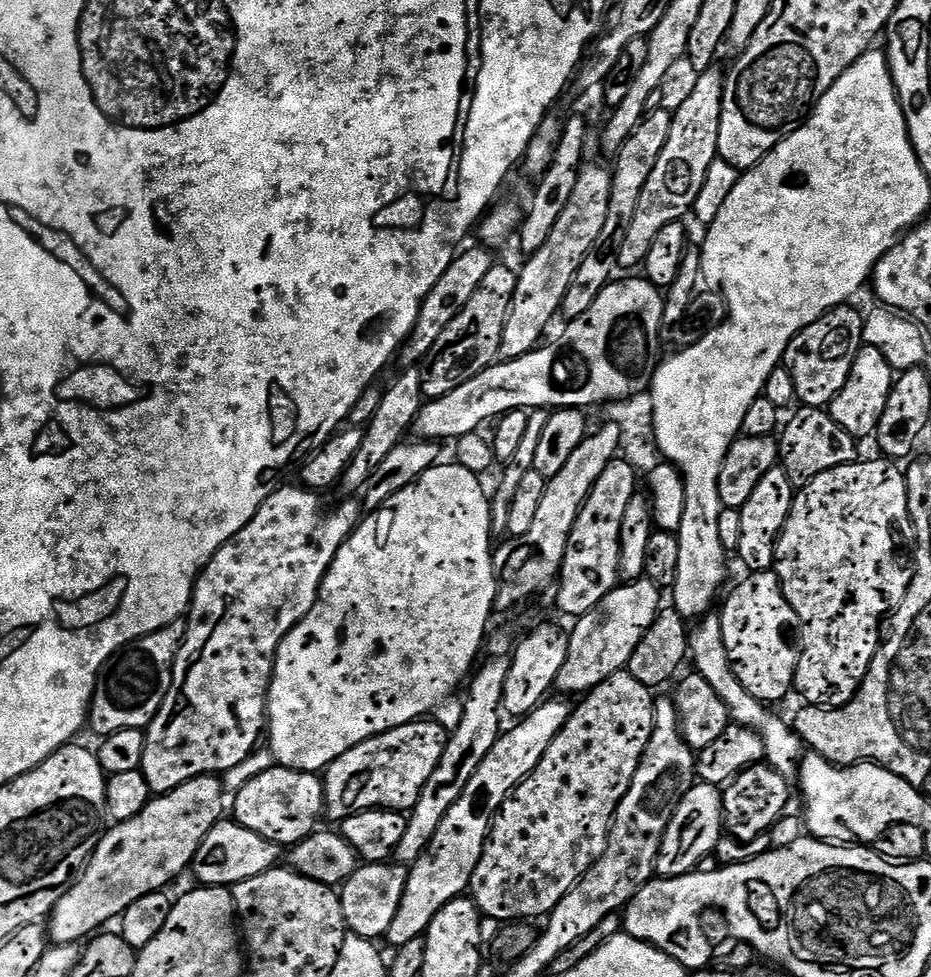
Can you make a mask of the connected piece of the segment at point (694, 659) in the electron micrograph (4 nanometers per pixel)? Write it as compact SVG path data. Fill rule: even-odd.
M719 615L702 616L691 625L688 634L688 654L690 664L696 667L693 668L695 675L706 678L706 682L710 682L714 694L718 694L718 698L722 698L722 702L728 707L731 723L742 728L751 728L762 738L764 760L767 765L782 776L795 777L799 773L800 761L805 755L806 745L789 721L787 724L782 717L775 716L768 709L771 707L766 706L765 701L751 696L742 686L742 682L738 682L730 658L726 654L726 646L722 638L722 622Z

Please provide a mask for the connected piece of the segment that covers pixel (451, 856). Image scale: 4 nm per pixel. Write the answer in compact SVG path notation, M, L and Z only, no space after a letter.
M545 699L527 716L517 719L512 729L501 731L500 736L490 746L490 754L482 758L482 766L474 770L474 778L466 782L466 790L446 810L430 846L421 854L416 863L408 868L408 881L402 902L398 906L398 914L394 914L394 922L390 922L390 930L386 937L393 949L406 946L406 942L414 942L414 938L423 936L428 931L430 922L434 922L434 914L442 910L451 900L461 899L469 891L472 875L482 858L482 850L488 841L488 831L492 828L492 819L496 811L504 805L506 798L531 774L542 762L542 754L554 742L554 738L566 726L572 716L573 705L564 700Z

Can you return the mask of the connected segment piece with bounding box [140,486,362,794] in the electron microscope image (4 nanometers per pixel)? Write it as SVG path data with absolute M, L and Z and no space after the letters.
M297 486L297 488L277 487L258 506L254 518L238 530L220 549L210 558L207 566L200 571L196 577L196 587L192 590L192 603L188 606L186 613L186 627L184 629L184 641L180 643L180 649L174 662L172 671L172 681L170 690L158 710L158 714L153 718L144 732L144 753L140 763L140 771L144 773L146 782L154 794L172 792L178 786L190 782L199 776L216 776L223 774L226 770L231 770L233 766L238 766L238 762L243 762L250 753L261 743L262 733L266 728L266 713L268 711L268 684L272 681L272 666L276 662L276 651L280 643L286 638L286 634L306 615L314 606L314 602L320 593L320 583L324 580L324 575L328 572L329 566L334 562L338 550L343 546L344 541L352 535L357 524L362 519L362 504L356 498L344 498L337 508L332 508L329 512L324 512L324 504L321 493L313 492L310 488Z

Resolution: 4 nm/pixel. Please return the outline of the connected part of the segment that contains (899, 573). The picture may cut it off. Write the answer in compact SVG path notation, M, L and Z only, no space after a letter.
M888 458L880 460L864 460L846 466L838 466L834 470L826 470L826 474L818 474L805 488L799 489L795 493L792 501L792 509L786 518L786 526L780 532L780 540L776 543L776 563L774 571L780 579L780 588L784 592L785 598L790 602L794 614L798 614L804 637L798 640L798 655L796 657L796 683L795 691L800 691L803 703L808 706L818 708L841 708L843 704L849 704L854 698L854 694L860 688L860 684L866 678L870 662L876 656L877 650L882 643L882 632L880 636L880 623L893 610L900 607L901 602L906 598L908 587L912 581L914 571L914 560L909 555L910 548L904 545L904 536L900 533L900 528L911 529L913 527L912 518L908 514L908 487L904 481L905 473L900 472L895 463Z

